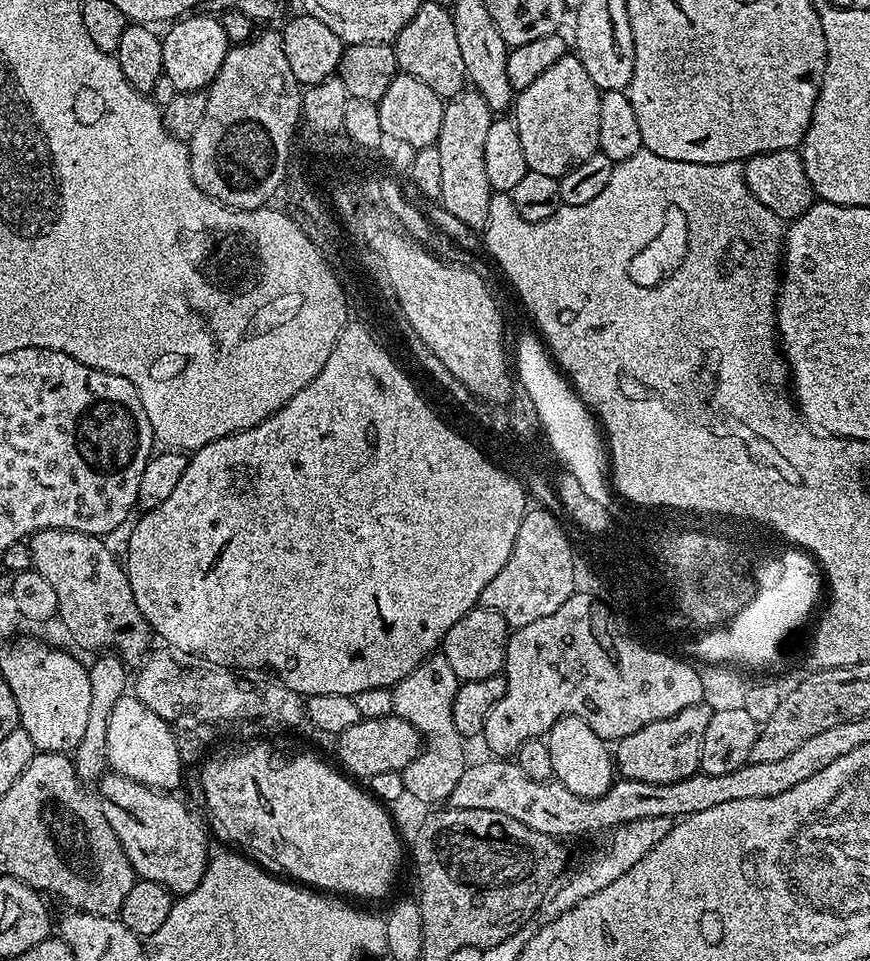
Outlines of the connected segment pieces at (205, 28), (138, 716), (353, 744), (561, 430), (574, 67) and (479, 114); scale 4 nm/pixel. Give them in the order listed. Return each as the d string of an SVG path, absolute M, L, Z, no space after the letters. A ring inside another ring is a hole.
M188 14L177 19L169 27L173 28L162 36L163 76L174 82L177 92L199 92L207 89L218 74L230 47L226 30L215 15L196 15L200 14Z
M124 695L110 713L110 724L106 726L106 754L109 769L134 782L161 790L176 790L180 784L182 765L173 729L158 718L154 710L142 706L135 695Z
M395 714L373 720L361 719L335 737L334 744L336 744L336 756L340 759L339 767L352 778L357 778L356 776L367 778L387 772L403 773L404 767L420 753L422 747L418 730L414 730L410 722Z
M535 329L524 330L517 336L516 346L512 349L512 366L515 379L526 389L525 398L535 405L543 439L547 440L557 462L564 466L563 471L576 478L587 497L611 509L614 492L608 477L610 456L599 423L559 369L543 337Z
M566 54L515 97L514 123L531 171L559 178L598 151L600 94L582 62Z
M474 90L459 92L453 100L445 103L442 130L438 130L438 138L434 145L442 162L439 203L450 214L454 214L455 218L460 218L466 226L475 230L483 229L484 225L488 223L488 211L494 195L490 186L490 178L486 178L486 133L490 131L493 119L494 113L490 110L490 106L486 106L486 100L482 98L482 94L478 94Z

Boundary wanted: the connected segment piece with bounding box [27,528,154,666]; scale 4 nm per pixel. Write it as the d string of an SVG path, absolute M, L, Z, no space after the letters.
M47 528L33 532L27 546L34 571L54 586L58 598L56 616L64 623L69 638L78 647L89 648L92 654L107 650L132 666L148 655L154 633L142 610L138 610L138 602L134 602L125 565L116 561L115 554L104 543L101 537L85 532Z

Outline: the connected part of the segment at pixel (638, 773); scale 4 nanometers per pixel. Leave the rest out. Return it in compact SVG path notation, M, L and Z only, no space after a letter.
M701 702L686 706L686 710L678 710L678 714L670 718L650 722L650 726L634 730L634 734L626 734L626 738L614 744L615 771L625 780L659 784L678 782L696 775L700 771L702 738L706 734L706 726L710 726L712 714L711 706Z

